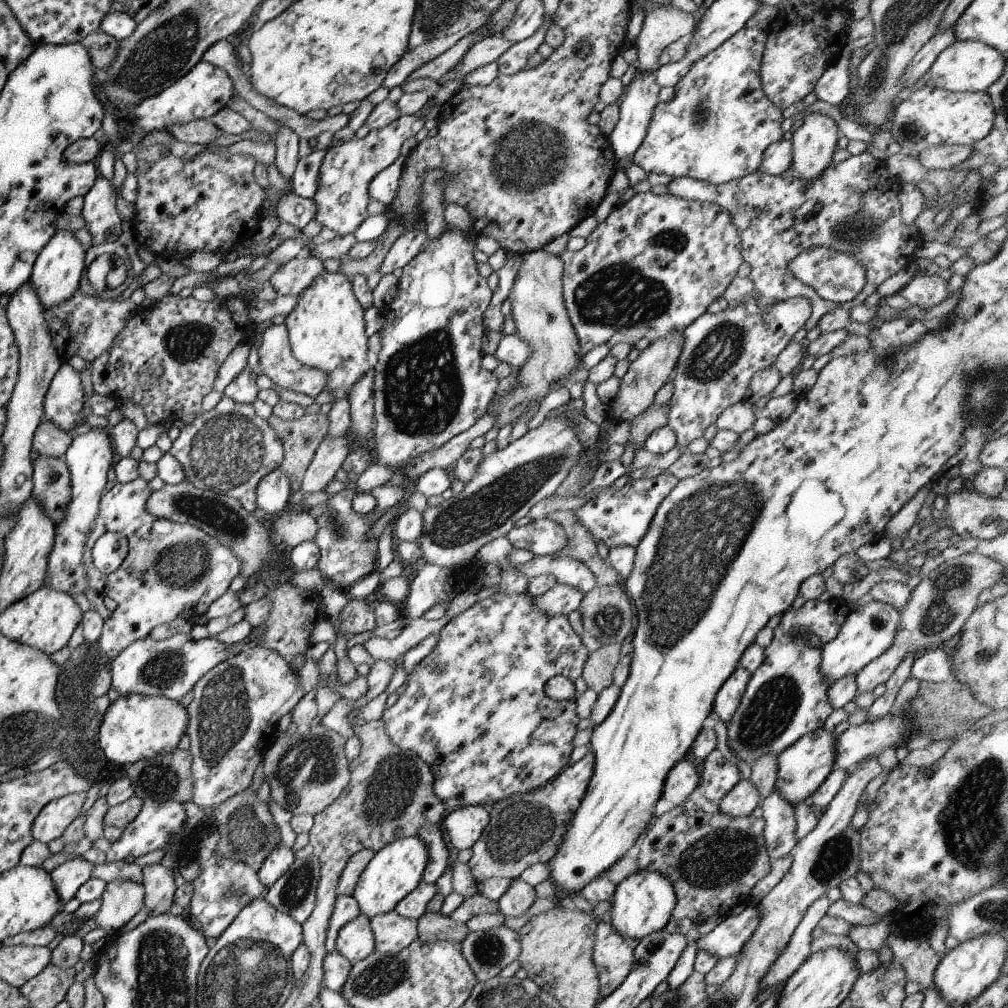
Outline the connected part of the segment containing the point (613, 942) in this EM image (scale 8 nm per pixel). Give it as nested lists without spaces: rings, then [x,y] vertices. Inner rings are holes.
[[[603,919],[596,924],[593,941],[591,961],[597,974],[598,997],[599,999],[603,999],[613,992],[613,990],[616,990],[631,971],[633,967],[633,950],[637,946],[638,940],[620,936],[613,929],[609,920]]]

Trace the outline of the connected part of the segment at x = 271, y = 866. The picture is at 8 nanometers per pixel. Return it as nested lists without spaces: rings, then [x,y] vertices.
[[[281,844],[270,851],[270,854],[260,863],[256,872],[259,883],[268,890],[291,867],[296,855]]]

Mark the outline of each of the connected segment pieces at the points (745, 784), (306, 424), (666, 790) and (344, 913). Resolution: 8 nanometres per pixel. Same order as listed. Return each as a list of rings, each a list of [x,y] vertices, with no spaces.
[[[741,779],[737,785],[719,802],[721,813],[731,817],[745,817],[758,806],[759,794],[755,786],[747,779]]]
[[[320,413],[303,414],[299,419],[279,419],[271,415],[266,420],[266,424],[271,428],[275,437],[281,441],[283,459],[279,470],[284,473],[290,485],[290,493],[297,492],[302,484],[302,479],[311,463],[312,457],[319,447],[321,440],[326,436],[328,430],[328,419]]]
[[[692,758],[677,762],[665,778],[662,797],[673,807],[680,806],[693,792],[698,782]]]
[[[336,896],[324,939],[324,950],[326,954],[335,951],[336,937],[340,929],[359,916],[360,911],[358,910],[357,902],[352,897]]]

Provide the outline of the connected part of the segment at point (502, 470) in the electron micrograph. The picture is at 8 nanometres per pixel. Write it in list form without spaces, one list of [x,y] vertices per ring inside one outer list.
[[[561,414],[558,418],[544,420],[539,427],[528,430],[515,442],[482,456],[473,477],[464,484],[459,494],[443,500],[437,506],[428,506],[421,514],[421,536],[418,537],[416,544],[425,563],[453,571],[454,566],[458,567],[463,561],[474,558],[479,548],[484,544],[487,545],[487,542],[505,537],[514,528],[515,522],[525,517],[532,506],[553,495],[584,450],[579,438],[574,434],[575,430],[579,430],[579,426],[567,422],[564,414]]]

